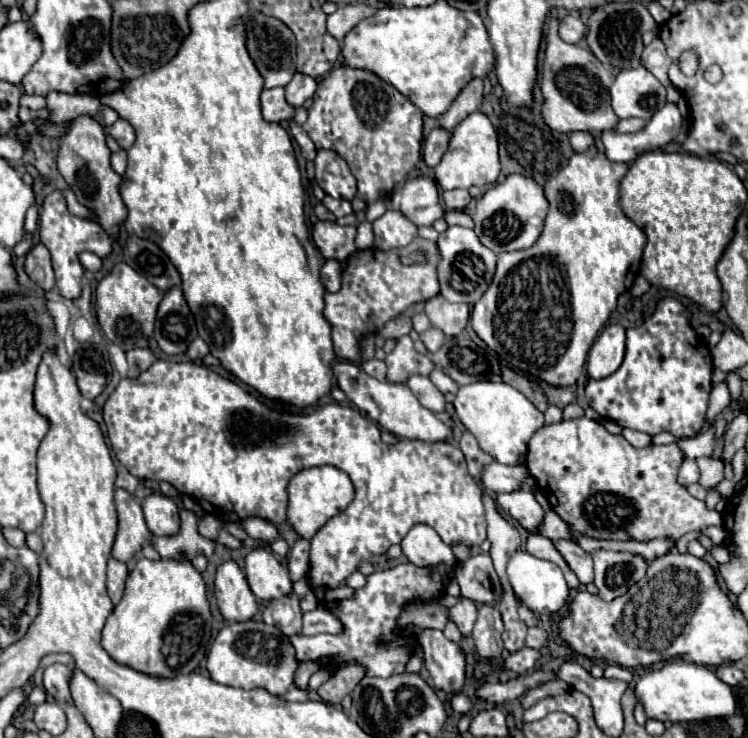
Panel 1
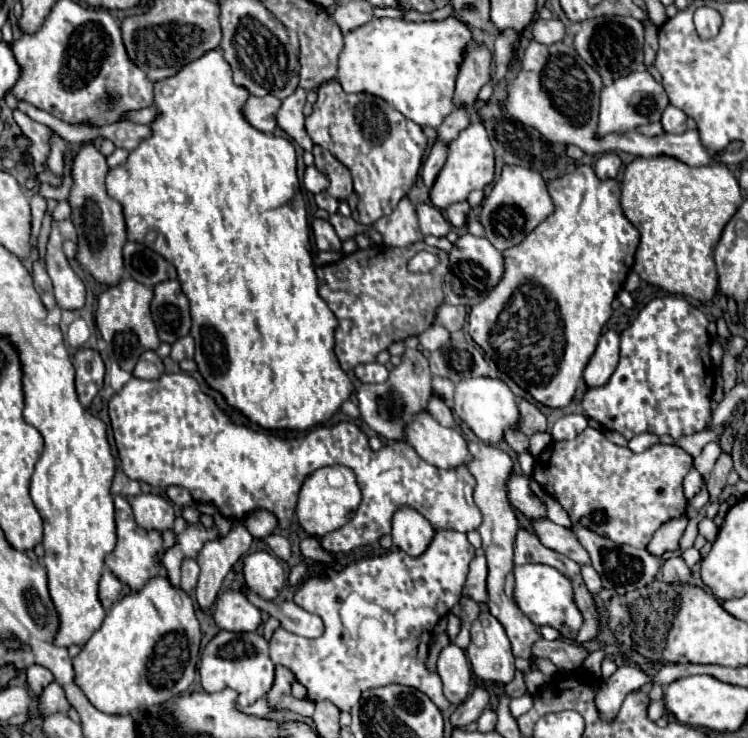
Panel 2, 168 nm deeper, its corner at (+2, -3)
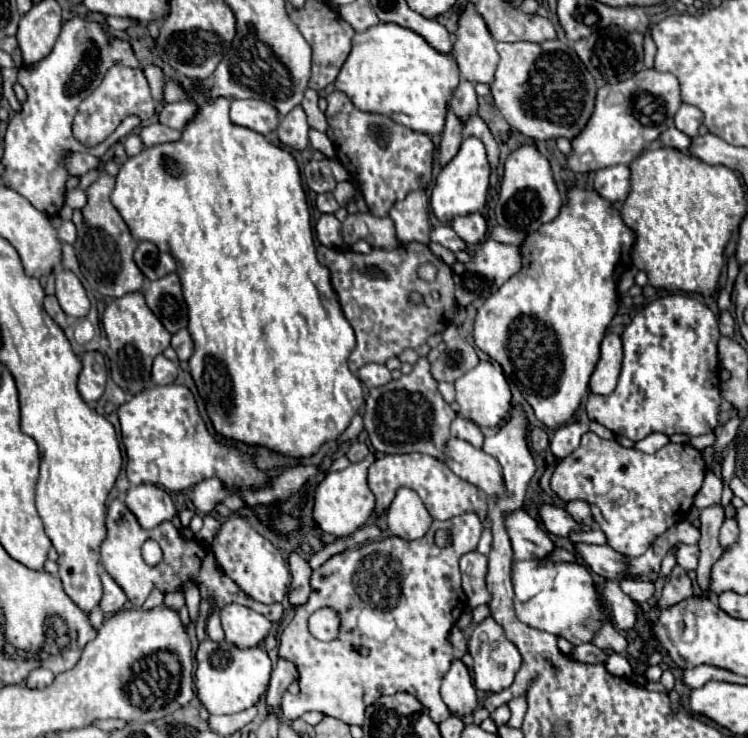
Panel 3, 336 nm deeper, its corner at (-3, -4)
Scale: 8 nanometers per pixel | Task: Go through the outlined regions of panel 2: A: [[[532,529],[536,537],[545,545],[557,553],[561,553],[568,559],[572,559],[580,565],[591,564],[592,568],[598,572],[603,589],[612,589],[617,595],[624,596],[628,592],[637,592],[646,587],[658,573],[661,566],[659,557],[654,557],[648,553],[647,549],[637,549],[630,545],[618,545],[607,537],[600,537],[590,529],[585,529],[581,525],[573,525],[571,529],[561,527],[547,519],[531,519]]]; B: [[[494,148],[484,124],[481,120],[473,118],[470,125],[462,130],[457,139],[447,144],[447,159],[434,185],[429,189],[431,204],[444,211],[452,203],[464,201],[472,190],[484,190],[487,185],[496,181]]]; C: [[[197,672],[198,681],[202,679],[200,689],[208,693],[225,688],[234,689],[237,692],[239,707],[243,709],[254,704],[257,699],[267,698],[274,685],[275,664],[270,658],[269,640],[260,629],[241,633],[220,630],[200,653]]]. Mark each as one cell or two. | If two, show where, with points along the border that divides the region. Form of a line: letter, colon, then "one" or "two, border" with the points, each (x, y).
A: two, border (572, 529), (579, 544), (587, 553), (590, 563)
B: one
C: one

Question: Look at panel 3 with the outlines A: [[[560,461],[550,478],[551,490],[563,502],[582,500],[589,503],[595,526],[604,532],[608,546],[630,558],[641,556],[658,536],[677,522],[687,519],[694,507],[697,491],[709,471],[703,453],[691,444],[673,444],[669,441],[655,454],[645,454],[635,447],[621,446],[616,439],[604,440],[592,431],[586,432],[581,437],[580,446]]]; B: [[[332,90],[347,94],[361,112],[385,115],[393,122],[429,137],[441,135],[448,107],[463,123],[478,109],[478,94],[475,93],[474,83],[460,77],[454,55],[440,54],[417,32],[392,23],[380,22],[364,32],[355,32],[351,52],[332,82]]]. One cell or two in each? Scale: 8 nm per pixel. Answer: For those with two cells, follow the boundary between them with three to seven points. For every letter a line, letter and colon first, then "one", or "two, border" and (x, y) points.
A: one
B: two, border (460, 77), (452, 90), (452, 96), (449, 100), (450, 106)

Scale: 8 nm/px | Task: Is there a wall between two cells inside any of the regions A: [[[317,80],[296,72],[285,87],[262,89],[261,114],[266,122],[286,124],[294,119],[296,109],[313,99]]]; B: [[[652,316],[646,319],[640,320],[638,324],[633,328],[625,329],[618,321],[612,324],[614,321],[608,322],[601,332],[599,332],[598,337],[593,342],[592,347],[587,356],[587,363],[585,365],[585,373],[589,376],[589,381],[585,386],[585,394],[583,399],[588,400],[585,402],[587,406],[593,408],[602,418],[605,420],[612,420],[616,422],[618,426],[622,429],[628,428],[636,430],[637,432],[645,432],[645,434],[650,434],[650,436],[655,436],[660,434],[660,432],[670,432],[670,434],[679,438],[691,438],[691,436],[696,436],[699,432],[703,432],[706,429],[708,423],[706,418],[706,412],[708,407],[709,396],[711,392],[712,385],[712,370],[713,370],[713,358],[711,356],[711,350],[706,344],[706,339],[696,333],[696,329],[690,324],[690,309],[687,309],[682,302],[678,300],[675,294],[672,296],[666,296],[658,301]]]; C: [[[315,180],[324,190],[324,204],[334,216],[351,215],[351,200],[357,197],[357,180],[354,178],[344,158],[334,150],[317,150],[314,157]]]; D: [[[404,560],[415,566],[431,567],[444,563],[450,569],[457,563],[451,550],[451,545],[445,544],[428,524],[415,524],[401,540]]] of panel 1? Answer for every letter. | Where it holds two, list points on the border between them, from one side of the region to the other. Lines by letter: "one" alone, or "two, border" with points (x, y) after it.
A: two, border (285, 87), (285, 99), (295, 109)
B: two, border (625, 329), (625, 349), (621, 364), (606, 377), (589, 379)
C: two, border (325, 194), (328, 193), (332, 197), (350, 201)
D: one

